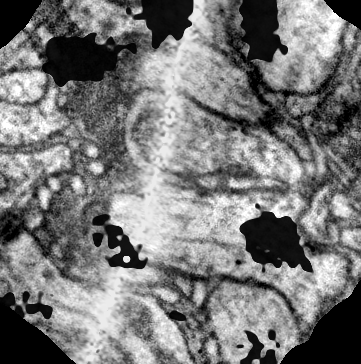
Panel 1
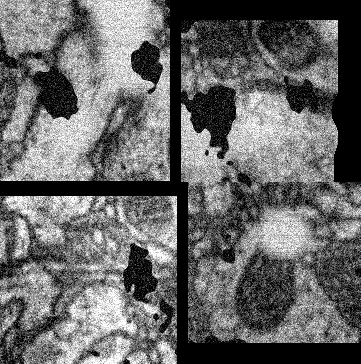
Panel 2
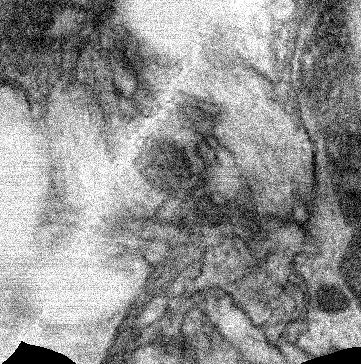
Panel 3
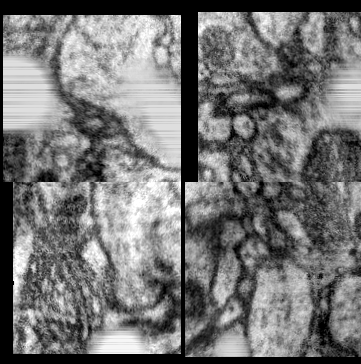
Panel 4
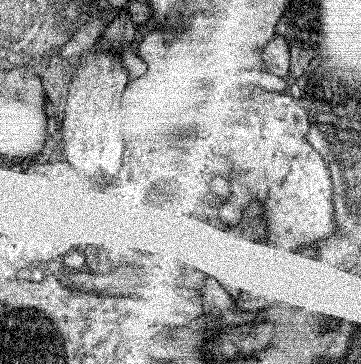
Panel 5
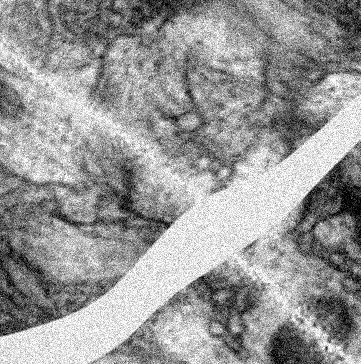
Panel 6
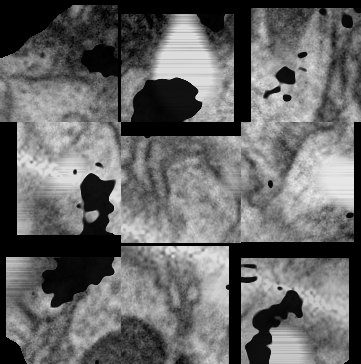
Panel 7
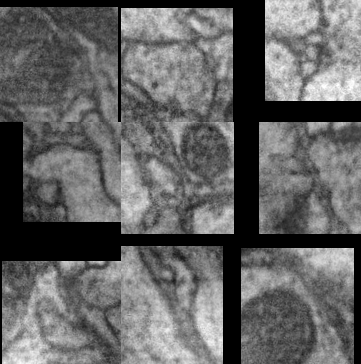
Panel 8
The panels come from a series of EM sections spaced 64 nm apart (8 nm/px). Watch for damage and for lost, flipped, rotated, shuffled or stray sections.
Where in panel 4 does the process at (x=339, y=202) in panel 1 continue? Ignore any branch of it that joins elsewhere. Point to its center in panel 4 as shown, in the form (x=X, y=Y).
(x=270, y=184)

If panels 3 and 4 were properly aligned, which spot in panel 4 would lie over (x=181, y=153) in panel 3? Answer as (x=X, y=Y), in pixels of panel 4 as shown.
(x=203, y=43)

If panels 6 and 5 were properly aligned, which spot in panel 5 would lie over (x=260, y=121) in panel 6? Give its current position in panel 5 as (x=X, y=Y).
(x=209, y=304)

